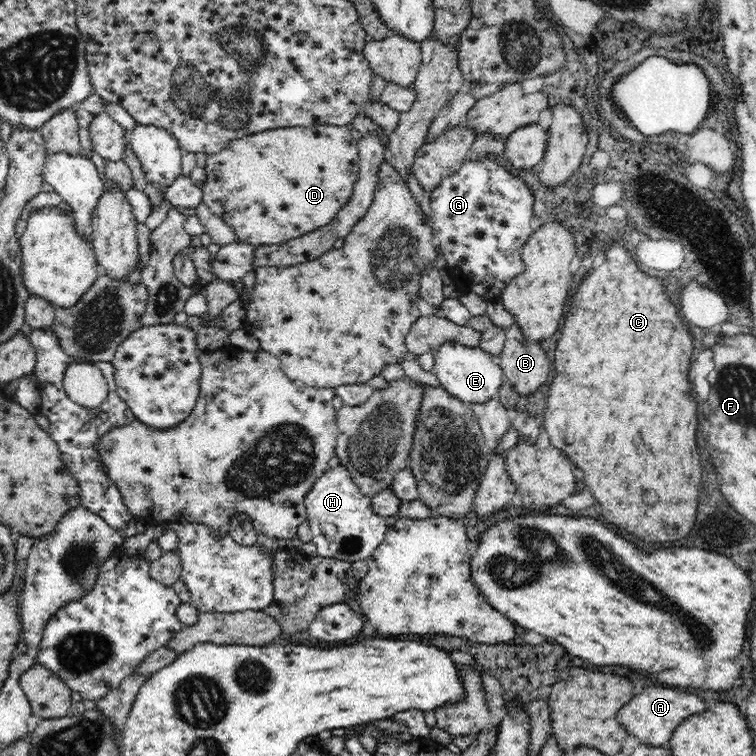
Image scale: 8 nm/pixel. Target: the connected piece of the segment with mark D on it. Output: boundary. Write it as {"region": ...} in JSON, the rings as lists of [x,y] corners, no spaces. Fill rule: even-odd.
{"region":[[[315,124],[309,127],[286,127],[272,129],[270,131],[251,134],[239,139],[232,140],[228,148],[216,153],[207,155],[204,172],[207,174],[207,179],[202,191],[202,201],[208,205],[208,208],[214,216],[219,216],[224,220],[237,236],[238,241],[250,243],[252,246],[260,245],[277,245],[284,244],[289,240],[307,235],[314,232],[327,224],[330,224],[339,214],[339,210],[346,206],[348,200],[351,199],[355,182],[359,179],[360,161],[359,150],[357,149],[356,141],[350,135],[350,127],[347,125],[325,125]]]}

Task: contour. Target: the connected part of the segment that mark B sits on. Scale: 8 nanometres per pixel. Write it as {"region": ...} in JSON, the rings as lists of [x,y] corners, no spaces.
{"region":[[[513,324],[505,330],[504,348],[497,356],[498,365],[502,367],[504,380],[513,385],[519,396],[528,398],[538,392],[550,372],[550,360],[540,343],[526,343],[522,331]]]}

